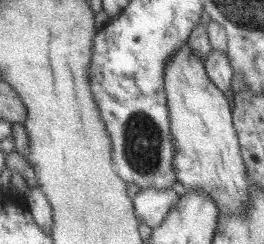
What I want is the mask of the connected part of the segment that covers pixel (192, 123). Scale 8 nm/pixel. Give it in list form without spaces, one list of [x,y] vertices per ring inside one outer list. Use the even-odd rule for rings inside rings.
[[[186,43],[175,52],[175,55],[172,55],[169,61],[166,61],[164,92],[166,93],[170,134],[175,148],[172,166],[176,181],[186,191],[201,190],[205,196],[211,197],[219,213],[227,212],[227,214],[241,216],[247,210],[248,178],[240,154],[238,137],[232,124],[231,101],[208,80],[203,61],[191,53]]]

